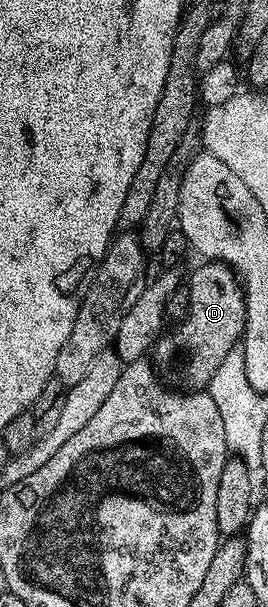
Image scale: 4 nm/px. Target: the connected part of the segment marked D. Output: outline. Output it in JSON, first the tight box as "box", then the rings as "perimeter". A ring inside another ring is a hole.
{"box":[153,262,247,390],"perimeter":[[[203,262],[200,265],[200,268],[192,274],[191,284],[189,283],[187,288],[189,294],[187,314],[178,321],[176,328],[179,329],[175,333],[171,333],[170,330],[164,331],[153,345],[153,357],[155,356],[153,364],[158,375],[168,385],[179,390],[203,390],[208,387],[214,371],[225,361],[225,356],[235,350],[242,341],[243,327],[247,321],[243,285],[240,284],[235,271],[218,262]]]}

